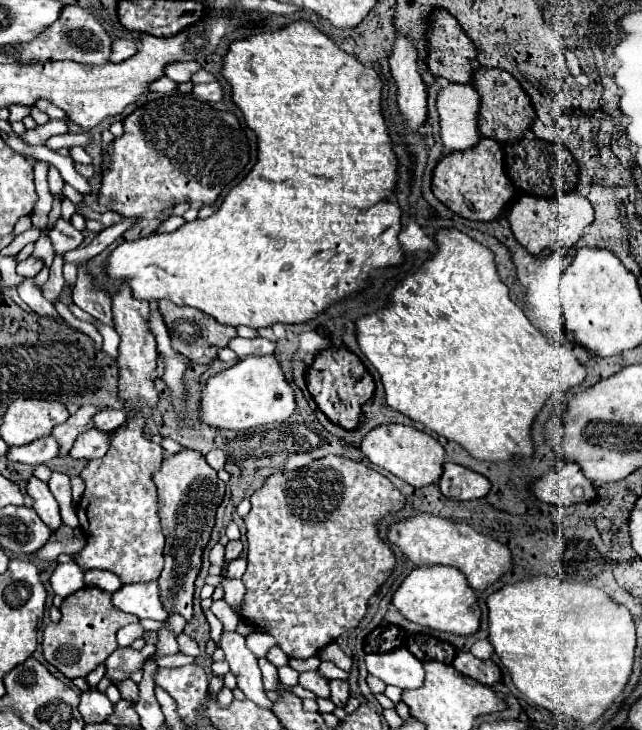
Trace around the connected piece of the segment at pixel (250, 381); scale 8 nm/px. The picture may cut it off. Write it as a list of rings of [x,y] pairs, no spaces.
[[[273,355],[247,357],[237,365],[213,375],[201,385],[199,421],[215,429],[245,431],[259,425],[283,423],[295,411],[295,393],[285,381]]]

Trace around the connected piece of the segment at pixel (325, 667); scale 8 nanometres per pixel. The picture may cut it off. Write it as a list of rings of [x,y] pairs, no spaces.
[[[321,661],[321,665],[319,665],[317,671],[319,671],[325,679],[343,679],[343,681],[347,681],[347,673],[341,671],[339,667],[335,667],[331,661]]]

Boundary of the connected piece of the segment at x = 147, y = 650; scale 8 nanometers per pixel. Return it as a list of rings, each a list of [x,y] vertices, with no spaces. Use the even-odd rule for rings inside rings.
[[[147,643],[141,651],[133,647],[119,647],[105,659],[105,677],[109,677],[113,683],[121,683],[129,679],[131,674],[142,669],[142,666],[149,657],[155,653],[155,643]]]

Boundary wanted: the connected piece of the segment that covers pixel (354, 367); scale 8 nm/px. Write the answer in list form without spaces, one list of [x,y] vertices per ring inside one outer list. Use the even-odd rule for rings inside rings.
[[[327,347],[315,355],[315,361],[309,365],[307,389],[317,403],[317,407],[327,415],[329,421],[341,425],[343,429],[355,429],[361,415],[361,405],[367,403],[375,391],[373,377],[359,361],[355,353],[347,347]]]

